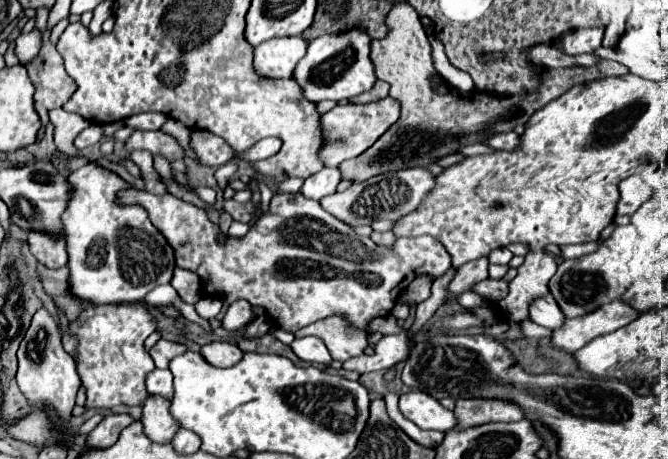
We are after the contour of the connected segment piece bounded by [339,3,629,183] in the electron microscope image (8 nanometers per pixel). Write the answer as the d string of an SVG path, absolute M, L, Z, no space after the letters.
M397 3L391 9L391 13L387 15L387 27L389 27L389 33L385 39L371 41L371 61L375 67L375 75L377 79L383 79L383 81L375 81L371 91L365 91L349 101L354 104L371 103L391 93L391 97L395 97L401 103L401 117L365 153L361 153L355 159L343 161L339 165L343 181L361 183L375 177L377 173L429 167L437 163L437 159L457 153L467 145L485 143L495 133L509 133L509 131L521 129L537 109L561 97L577 83L629 73L625 65L617 61L601 59L593 67L583 67L583 71L573 71L573 69L545 71L543 85L535 93L513 95L513 97L495 97L479 91L461 93L459 89L447 85L433 69L431 45L427 41L427 35L423 31L417 11L409 3Z

